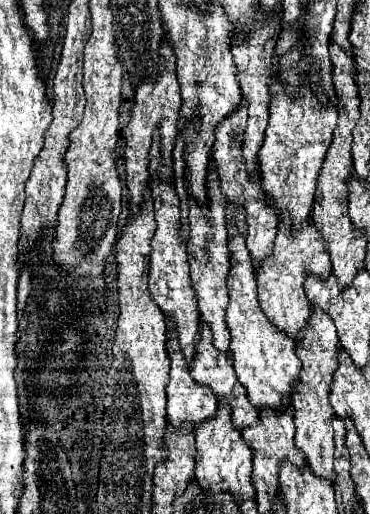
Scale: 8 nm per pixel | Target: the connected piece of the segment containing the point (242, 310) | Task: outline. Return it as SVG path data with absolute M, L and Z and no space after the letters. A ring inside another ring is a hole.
M237 234L237 238L227 240L229 246L229 310L225 320L229 322L231 332L231 354L237 378L247 388L247 396L253 406L271 406L275 410L281 408L283 400L289 400L297 374L301 370L301 360L295 354L295 342L273 322L267 320L265 312L257 300L257 286L255 286L255 270L249 258L249 250L245 250L245 234Z

